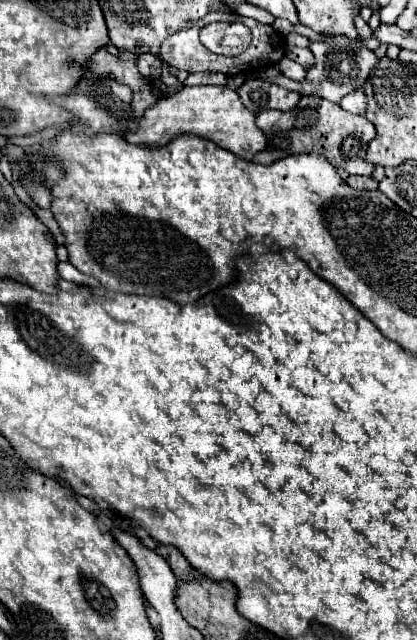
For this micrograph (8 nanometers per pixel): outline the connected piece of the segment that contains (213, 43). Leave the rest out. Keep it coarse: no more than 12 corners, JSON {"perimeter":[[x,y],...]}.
{"perimeter":[[210,23],[200,33],[206,49],[236,57],[250,45],[242,23]]}

